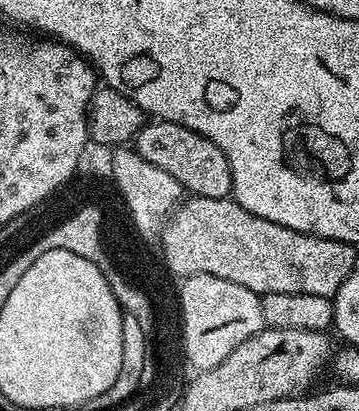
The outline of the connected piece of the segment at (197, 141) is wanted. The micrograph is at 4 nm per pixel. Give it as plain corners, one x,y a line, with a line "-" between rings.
149,120
136,132
134,148
138,155
142,155
142,159
146,159
146,163
154,163
154,167
162,167
166,175
174,175
181,190
189,194
210,199
222,199
231,194
232,176
230,163
226,163
226,155
222,155
222,151
218,151
218,147
214,147
210,139
178,123

